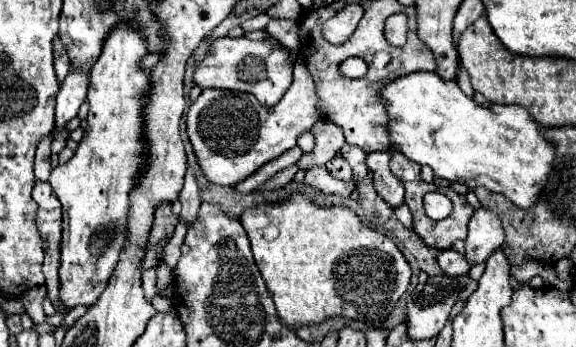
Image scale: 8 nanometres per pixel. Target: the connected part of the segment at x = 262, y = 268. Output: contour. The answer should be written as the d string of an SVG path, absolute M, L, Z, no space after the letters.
M295 194L275 206L249 208L241 216L241 224L251 240L259 272L273 294L279 320L291 330L299 326L317 326L327 318L337 316L361 322L383 322L409 286L411 268L395 242L381 232L363 226L349 208L319 208L305 196Z

